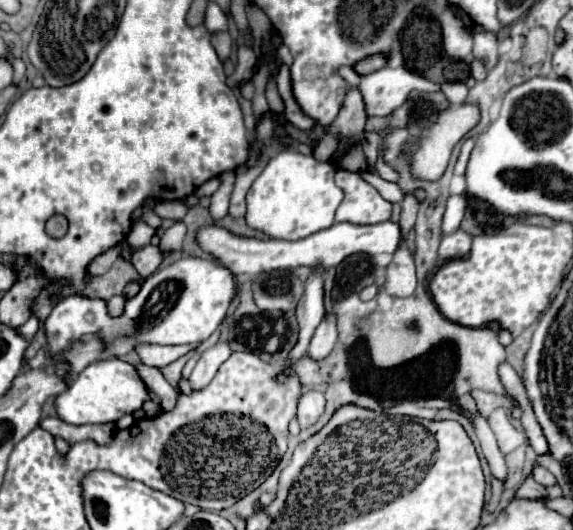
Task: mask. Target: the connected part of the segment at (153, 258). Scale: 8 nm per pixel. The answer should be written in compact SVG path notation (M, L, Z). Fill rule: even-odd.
M124 245L122 255L134 263L140 279L150 277L158 269L158 265L162 263L162 259L166 257L166 253L160 253L160 249L154 247L154 245L148 245L148 247L138 249L138 251L132 251L132 253L130 253L128 245Z

